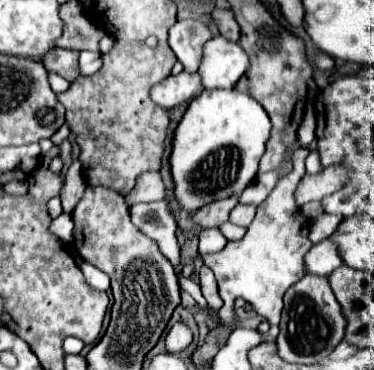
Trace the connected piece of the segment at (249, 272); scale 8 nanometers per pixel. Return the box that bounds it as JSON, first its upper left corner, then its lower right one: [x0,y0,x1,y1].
[198,147,312,325]

